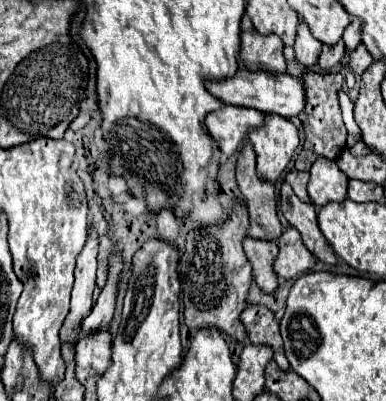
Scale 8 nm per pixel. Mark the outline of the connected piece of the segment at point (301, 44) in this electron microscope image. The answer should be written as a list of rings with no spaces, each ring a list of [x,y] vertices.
[[[299,23],[293,47],[295,47],[295,59],[303,67],[317,65],[317,59],[319,59],[319,53],[321,53],[321,43],[311,35],[311,31],[307,29],[307,23]]]

